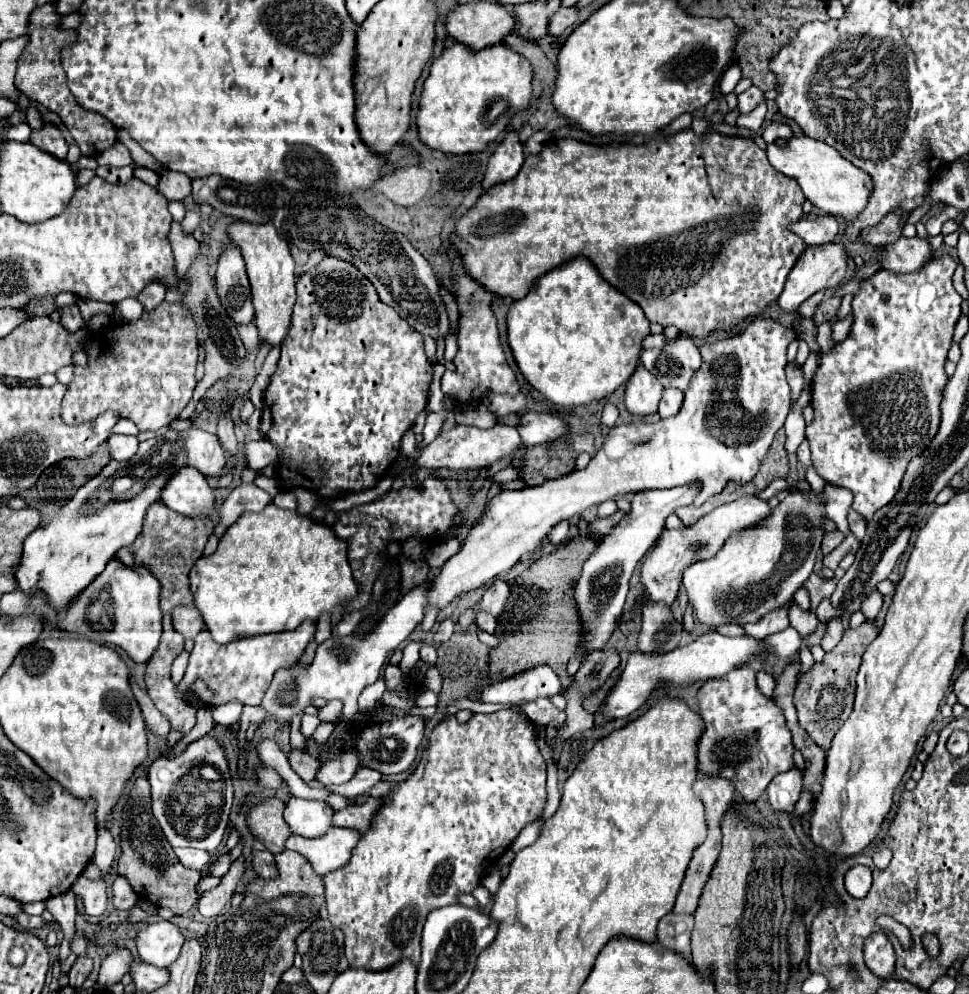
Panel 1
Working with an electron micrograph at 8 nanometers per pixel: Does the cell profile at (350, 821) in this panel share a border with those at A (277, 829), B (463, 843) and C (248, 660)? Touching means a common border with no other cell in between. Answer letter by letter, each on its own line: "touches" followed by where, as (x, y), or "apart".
A: apart
B: touches (372, 816)
C: apart

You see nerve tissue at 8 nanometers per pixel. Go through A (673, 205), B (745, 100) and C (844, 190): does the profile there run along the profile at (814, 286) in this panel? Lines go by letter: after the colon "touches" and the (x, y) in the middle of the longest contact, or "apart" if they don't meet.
A: touches (788, 273)
B: apart
C: apart

